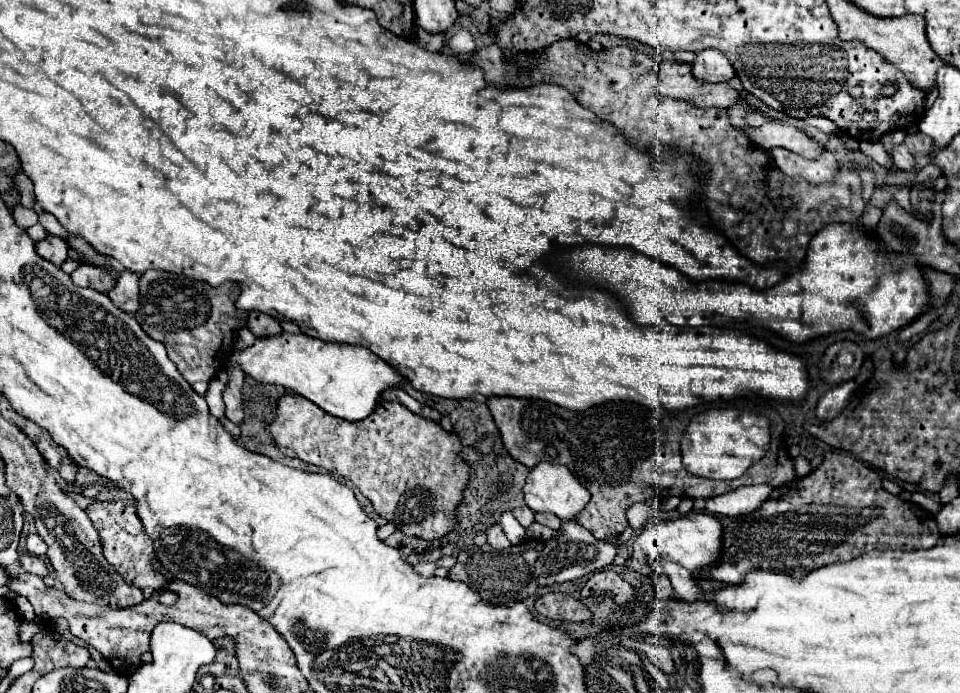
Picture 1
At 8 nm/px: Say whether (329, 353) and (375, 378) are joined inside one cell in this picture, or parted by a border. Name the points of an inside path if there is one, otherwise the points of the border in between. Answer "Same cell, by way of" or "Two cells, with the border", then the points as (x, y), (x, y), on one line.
Same cell, by way of (352, 370)

